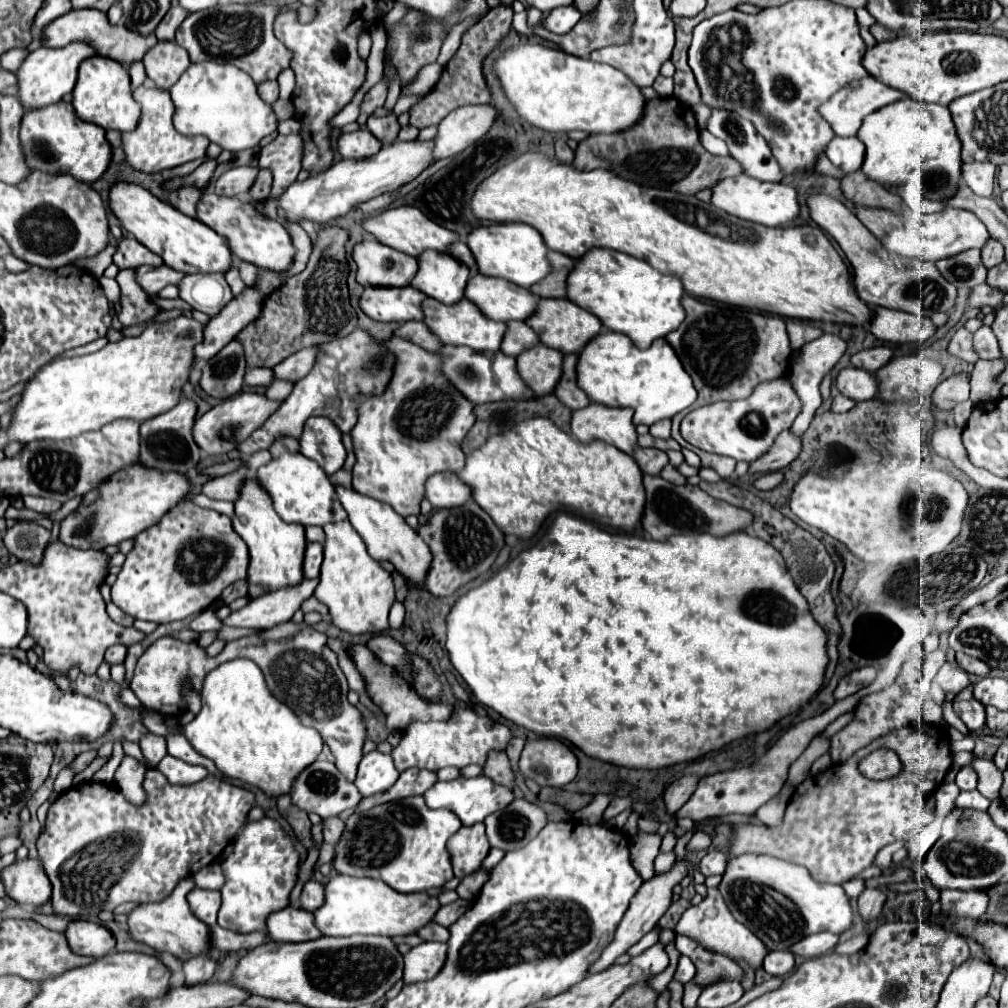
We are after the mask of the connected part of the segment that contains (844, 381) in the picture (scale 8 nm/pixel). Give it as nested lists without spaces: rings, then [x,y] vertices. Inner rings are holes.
[[[846,367],[838,373],[836,377],[836,385],[838,391],[854,401],[868,401],[876,397],[876,375],[864,369],[854,369],[854,367]]]

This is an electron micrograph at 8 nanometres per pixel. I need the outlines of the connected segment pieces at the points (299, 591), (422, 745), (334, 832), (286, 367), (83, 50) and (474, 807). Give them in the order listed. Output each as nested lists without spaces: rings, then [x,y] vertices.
[[[318,579],[302,581],[296,587],[286,587],[282,591],[266,593],[256,599],[250,599],[250,603],[244,609],[238,609],[230,613],[222,623],[226,627],[248,627],[248,629],[266,629],[280,625],[284,621],[290,621],[294,611],[302,605],[304,599],[308,599],[318,585]]]
[[[450,705],[450,717],[444,721],[414,721],[402,731],[402,739],[396,749],[392,749],[392,759],[398,771],[406,771],[410,767],[438,771],[446,765],[466,767],[466,765],[486,765],[486,759],[492,751],[506,751],[512,739],[512,731],[490,719],[480,717],[473,709]]]
[[[328,817],[324,819],[324,841],[330,845],[338,845],[338,839],[342,839],[344,831],[344,821],[338,817]]]
[[[314,347],[296,351],[296,353],[290,355],[288,359],[284,359],[284,361],[278,363],[276,367],[272,367],[274,379],[296,383],[298,379],[302,379],[302,377],[312,369],[314,359],[316,359],[316,349],[314,349]]]
[[[70,43],[62,49],[46,49],[40,47],[36,51],[32,51],[24,63],[20,65],[20,69],[16,71],[18,77],[18,101],[22,103],[24,111],[34,111],[34,109],[42,109],[48,105],[54,105],[58,101],[62,101],[62,97],[66,93],[72,93],[74,85],[76,85],[76,73],[78,73],[78,65],[92,57],[94,49],[86,43]]]
[[[480,775],[480,777],[474,777],[474,779],[458,777],[458,779],[452,779],[452,781],[444,781],[444,783],[438,781],[438,783],[434,783],[434,787],[430,787],[424,793],[424,799],[432,809],[444,807],[444,809],[454,811],[460,817],[462,825],[474,825],[474,823],[484,821],[490,813],[504,809],[514,799],[514,793],[506,787],[496,787],[486,775]]]

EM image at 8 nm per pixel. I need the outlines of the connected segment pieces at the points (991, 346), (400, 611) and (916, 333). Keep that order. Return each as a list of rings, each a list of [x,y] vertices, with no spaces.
[[[982,325],[976,333],[974,333],[974,351],[978,353],[980,359],[998,359],[1000,357],[1000,351],[998,351],[998,341],[992,333],[990,327]]]
[[[394,601],[394,605],[390,607],[390,627],[400,629],[402,621],[404,621],[404,605],[400,601]]]
[[[872,307],[872,319],[868,323],[872,335],[890,343],[924,343],[936,325],[928,317],[910,315],[906,311],[894,311],[886,307]]]

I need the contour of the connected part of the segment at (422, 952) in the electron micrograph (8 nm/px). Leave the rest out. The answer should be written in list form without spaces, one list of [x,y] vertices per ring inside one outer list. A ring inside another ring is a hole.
[[[426,941],[412,947],[404,955],[404,983],[418,983],[432,979],[446,959],[446,943]]]

